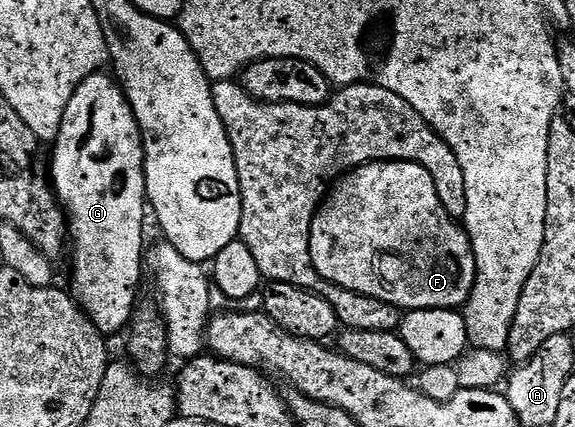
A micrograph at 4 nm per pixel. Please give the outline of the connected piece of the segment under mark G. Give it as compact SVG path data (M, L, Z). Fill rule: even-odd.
M95 73L87 77L85 81L76 89L76 93L72 93L72 101L68 101L68 105L66 106L66 112L64 113L64 121L60 125L60 129L58 130L58 138L54 140L52 144L52 150L54 150L54 167L52 163L52 186L56 192L56 198L65 214L68 216L68 235L72 240L72 251L74 247L74 287L72 286L72 294L75 299L78 301L79 307L85 311L86 316L91 319L96 325L96 329L101 331L103 336L111 337L110 335L114 335L117 331L125 332L127 328L131 326L132 320L136 314L136 304L139 302L138 299L138 286L142 283L142 263L144 267L144 251L142 255L142 226L146 223L146 215L148 219L148 200L146 198L146 154L144 153L144 149L142 148L142 130L140 129L140 125L136 121L136 117L132 113L132 105L126 99L126 93L122 90L121 83L118 82L117 78L113 74L107 73L107 75L102 75L106 73Z

